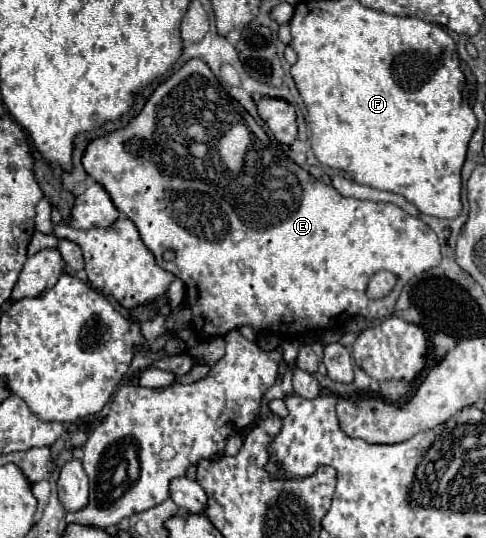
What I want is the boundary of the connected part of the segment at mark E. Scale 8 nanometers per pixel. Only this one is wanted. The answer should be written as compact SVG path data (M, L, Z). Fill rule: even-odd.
M190 59L150 95L138 117L124 129L94 139L86 147L82 163L86 173L108 191L118 211L138 227L144 245L156 261L164 261L162 253L174 247L174 263L158 265L184 281L186 305L192 309L192 327L202 337L226 335L244 325L250 325L256 333L268 329L282 337L298 337L306 329L336 329L356 315L384 319L394 313L404 283L440 263L438 237L422 219L408 215L394 203L342 197L332 185L322 185L322 181L314 179L272 145L260 125L258 153L250 147L244 169L238 175L230 175L214 143L194 141L180 133L180 125L196 125L196 115L212 115L214 123L226 123L226 127L244 121L256 135L256 121L228 95L210 67L200 59ZM214 215L226 217L232 223L216 231L210 223ZM382 269L396 273L400 281L388 297L372 301L366 297L366 285Z

